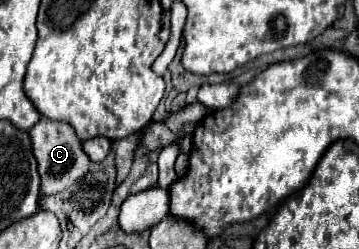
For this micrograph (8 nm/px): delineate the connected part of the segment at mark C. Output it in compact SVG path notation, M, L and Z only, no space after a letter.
M41 118L29 132L33 154L37 158L37 170L41 176L41 194L59 194L67 190L73 182L81 180L89 170L89 158L81 148L81 142L77 140L73 128L67 122L55 122L49 118Z

